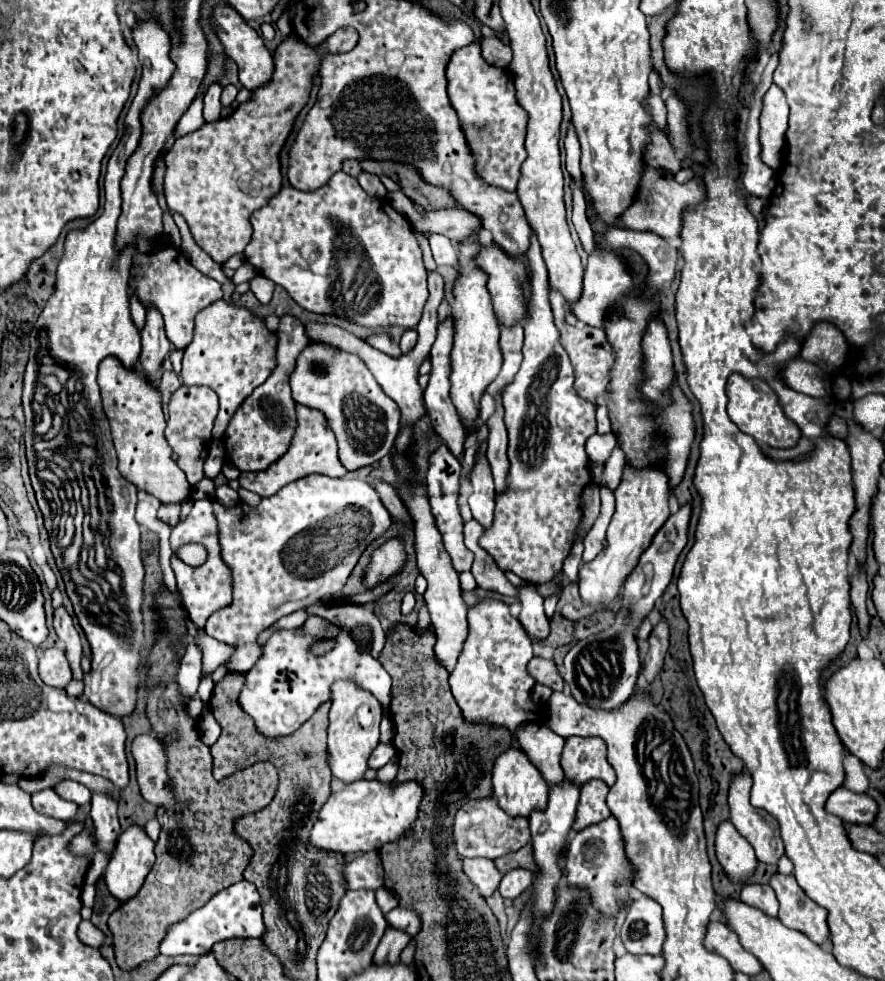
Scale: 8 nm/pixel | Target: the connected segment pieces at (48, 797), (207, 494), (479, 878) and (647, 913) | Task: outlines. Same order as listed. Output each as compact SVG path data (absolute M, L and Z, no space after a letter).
M52 788L34 792L34 794L32 794L32 806L34 806L36 812L40 812L42 816L58 818L58 820L64 820L64 822L74 822L74 820L76 820L76 814L78 814L78 804L66 802L66 800L60 798Z
M202 478L196 486L192 486L192 494L190 494L190 498L208 498L208 500L212 500L214 498L214 482L212 480L208 480L208 478Z
M462 858L462 870L482 896L490 896L502 878L502 874L496 872L494 862L488 858Z
M648 896L632 902L624 918L620 938L630 954L660 954L666 940L660 904Z

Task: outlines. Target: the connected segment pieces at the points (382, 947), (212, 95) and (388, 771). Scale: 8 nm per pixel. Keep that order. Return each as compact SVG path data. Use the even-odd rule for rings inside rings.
M386 928L378 948L376 948L376 954L374 954L374 964L398 964L400 960L400 952L406 948L406 944L410 942L408 934L406 932L400 932L400 930L392 930L392 928Z
M216 82L210 84L210 88L206 90L206 96L204 96L204 120L206 122L214 122L220 118L220 112L222 112L220 92L222 92L222 86Z
M394 756L384 768L380 768L378 774L376 774L376 778L382 780L382 782L390 782L390 780L396 778L396 772L398 772L398 756Z

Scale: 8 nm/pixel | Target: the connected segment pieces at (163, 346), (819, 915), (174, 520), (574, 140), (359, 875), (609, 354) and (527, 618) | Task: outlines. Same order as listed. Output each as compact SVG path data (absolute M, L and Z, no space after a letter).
M154 306L146 308L146 326L142 328L142 354L140 354L140 368L152 380L158 382L158 368L164 360L164 356L170 352L172 342L168 342L168 336L164 332L164 318L160 310Z
M776 872L770 876L770 886L774 888L780 902L780 922L788 928L804 932L810 940L824 946L830 936L828 910L806 896L794 874Z
M162 504L158 510L158 518L168 522L168 524L178 524L180 518L180 504Z
M572 120L568 122L568 130L566 130L566 138L564 138L564 150L566 150L566 170L578 182L582 176L582 172L580 172L580 144L578 144L578 136L574 132Z
M366 852L364 856L348 862L344 866L344 874L350 890L378 890L384 886L384 868L378 852Z
M550 290L550 304L552 304L552 312L554 312L554 324L560 330L560 342L564 346L564 350L570 356L570 362L574 366L574 390L580 398L592 402L596 406L596 400L606 394L606 386L610 382L610 368L614 362L614 348L606 338L606 332L602 328L576 328L566 324L564 314L566 314L566 300L560 298L560 294L556 290Z
M524 582L518 586L518 600L522 604L522 612L518 616L520 624L528 630L532 640L540 640L548 636L548 618L544 614L544 598L538 592L538 586L532 582Z

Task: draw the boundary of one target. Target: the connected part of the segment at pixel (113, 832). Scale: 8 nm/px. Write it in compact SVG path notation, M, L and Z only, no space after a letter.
M92 794L92 822L96 830L96 848L100 852L112 852L120 834L120 822L116 816L116 800L104 794Z

